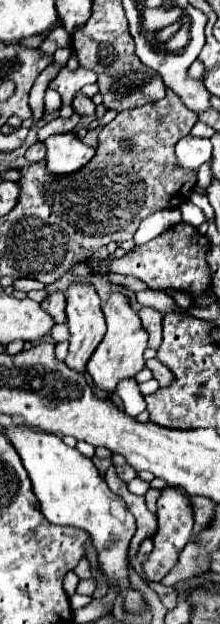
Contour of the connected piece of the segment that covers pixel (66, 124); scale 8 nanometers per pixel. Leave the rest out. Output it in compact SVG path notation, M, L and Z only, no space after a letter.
M73 115L73 117L69 117L69 119L57 117L57 119L49 121L45 127L39 129L37 139L39 139L39 141L45 141L45 139L47 139L49 135L53 135L53 133L67 133L67 131L73 129L77 123L79 123L79 115Z

